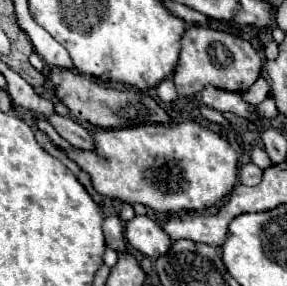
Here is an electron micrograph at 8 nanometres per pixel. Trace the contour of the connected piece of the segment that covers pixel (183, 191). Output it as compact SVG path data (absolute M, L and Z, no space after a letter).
M37 120L37 126L91 176L93 186L103 196L143 204L155 212L205 210L223 200L237 180L237 152L231 142L195 120L93 130L97 140L95 152L71 148L47 120Z

